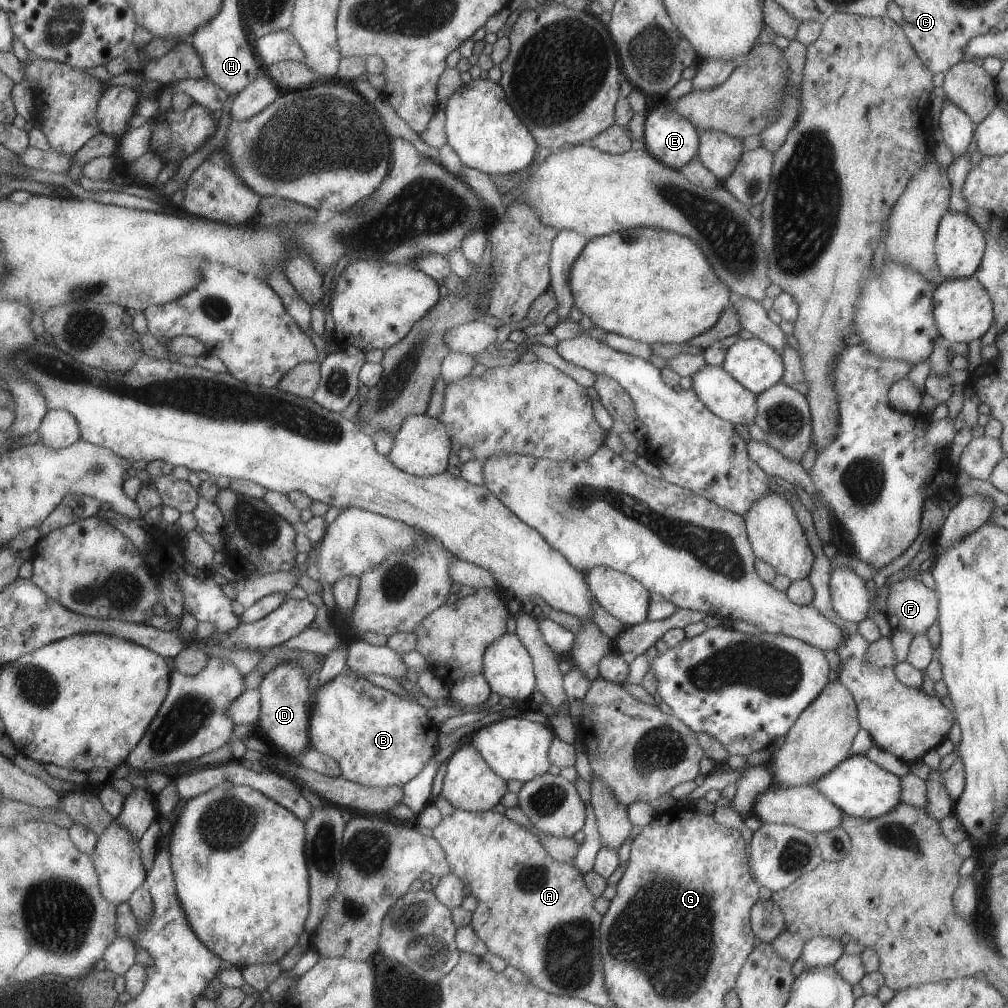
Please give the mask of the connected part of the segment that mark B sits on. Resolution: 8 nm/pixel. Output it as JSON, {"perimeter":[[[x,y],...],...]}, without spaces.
{"perimeter":[[[337,673],[324,685],[316,686],[310,707],[308,737],[310,747],[330,756],[338,764],[340,775],[364,787],[403,786],[434,756],[437,748],[438,725],[427,717],[426,709],[417,702],[403,700],[367,681],[365,677]]]}

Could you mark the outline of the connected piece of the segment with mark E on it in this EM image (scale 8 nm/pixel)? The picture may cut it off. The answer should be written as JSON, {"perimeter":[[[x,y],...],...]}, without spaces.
{"perimeter":[[[665,98],[651,108],[644,118],[644,146],[652,157],[663,163],[665,166],[679,170],[686,162],[692,160],[698,151],[699,139],[698,130],[687,120],[684,119],[671,105],[665,102]]]}

